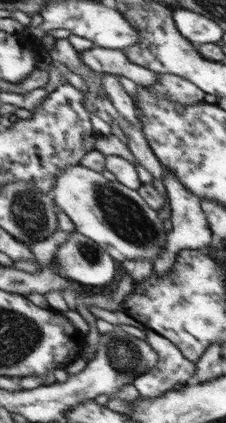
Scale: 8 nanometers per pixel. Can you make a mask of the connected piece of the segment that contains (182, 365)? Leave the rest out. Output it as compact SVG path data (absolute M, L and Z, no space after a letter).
M144 327L147 332L147 338L145 339L155 352L158 354L158 361L155 366L134 378L134 385L139 391L139 395L143 398L159 398L161 394L165 392L173 391L175 385L183 385L191 379L196 371L196 363L187 360L183 353L170 341L167 340L164 336L157 334L154 330Z

